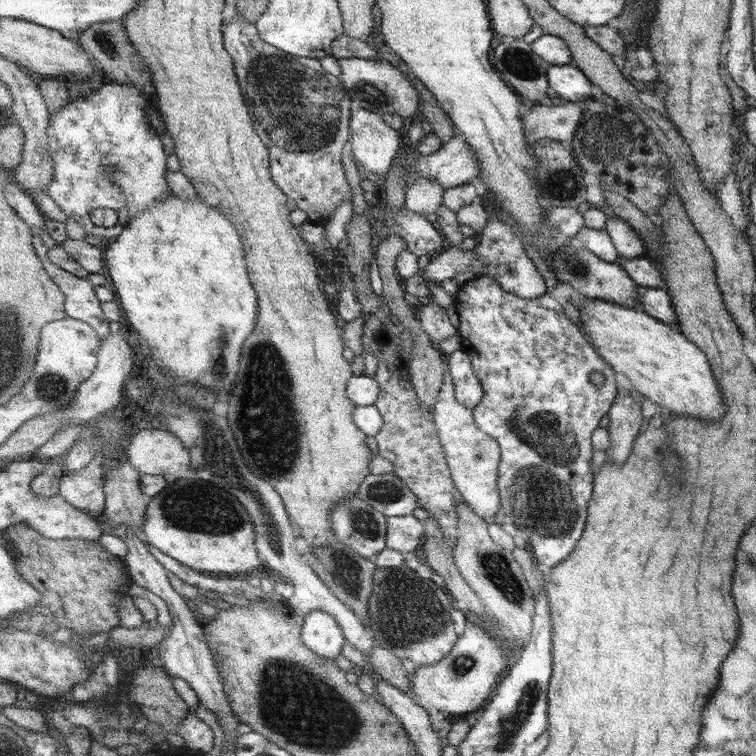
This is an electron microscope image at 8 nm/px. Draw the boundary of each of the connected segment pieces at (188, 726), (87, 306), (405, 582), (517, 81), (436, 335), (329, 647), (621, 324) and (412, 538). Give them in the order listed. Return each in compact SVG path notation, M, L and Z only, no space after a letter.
M187 714L177 725L175 732L185 740L185 746L194 752L205 753L215 748L215 736L207 722L195 714Z
M34 237L34 246L43 260L45 270L66 296L65 307L68 316L94 326L102 339L109 337L111 335L109 326L112 321L103 314L102 301L97 297L95 284L92 284L89 279L71 274L57 266L49 258L50 248L43 244L41 238Z
M408 567L378 568L373 576L373 594L369 598L369 626L377 632L379 646L401 659L411 660L416 668L428 667L445 660L460 636L449 616L451 597L432 579L420 578Z
M503 39L495 47L493 65L503 79L525 98L545 106L553 105L547 96L550 63L533 52L533 45L523 39Z
M430 300L427 305L418 306L417 314L425 332L436 346L441 340L447 340L455 334L459 335L459 329L449 322L446 308L438 306L433 300Z
M323 610L304 617L302 640L318 656L328 660L337 658L343 650L341 647L348 642L339 619Z
M592 299L574 304L578 310L579 326L589 333L591 344L597 352L616 370L630 379L635 388L634 393L639 397L656 402L662 408L669 408L671 412L679 416L693 416L703 422L715 422L721 420L727 412L727 404L723 400L721 385L715 377L709 357L701 347L681 333L678 324L667 324L658 318L651 316L645 310L635 309L629 306L621 306L607 300Z
M407 515L388 517L387 522L387 548L412 555L424 537L421 520L413 515Z

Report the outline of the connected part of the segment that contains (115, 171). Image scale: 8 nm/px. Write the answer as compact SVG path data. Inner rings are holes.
M109 83L87 97L67 102L49 121L48 156L54 169L54 176L46 186L51 199L73 221L81 224L87 235L99 237L102 244L111 244L130 226L131 220L149 204L169 198L166 148L159 138L159 131L150 125L147 107L152 101L137 86ZM95 208L111 208L118 216L118 222L111 228L95 226L91 214Z

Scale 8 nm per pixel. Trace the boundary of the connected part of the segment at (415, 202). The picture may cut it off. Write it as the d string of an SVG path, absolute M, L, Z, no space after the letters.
M420 174L420 180L406 192L406 208L419 215L437 214L446 189Z

